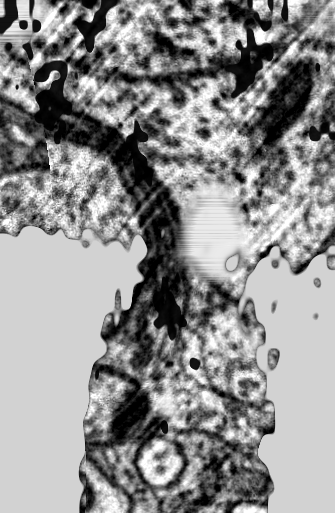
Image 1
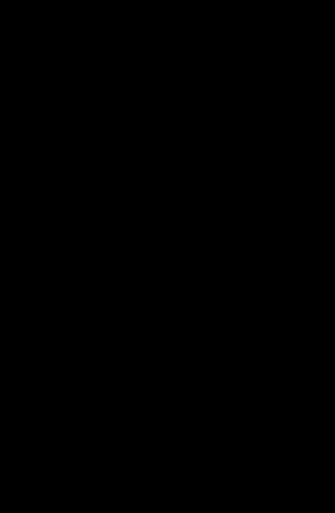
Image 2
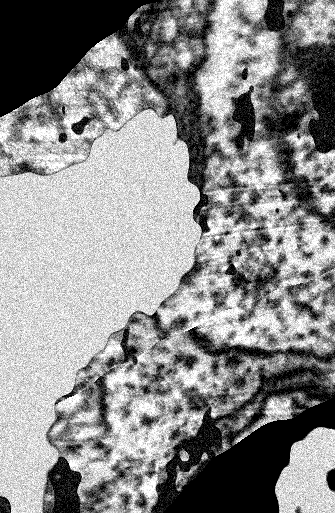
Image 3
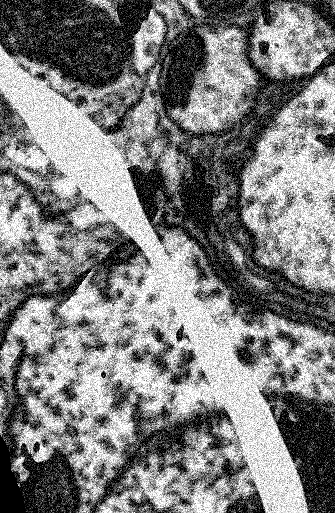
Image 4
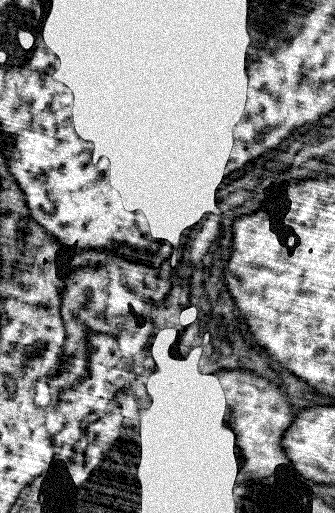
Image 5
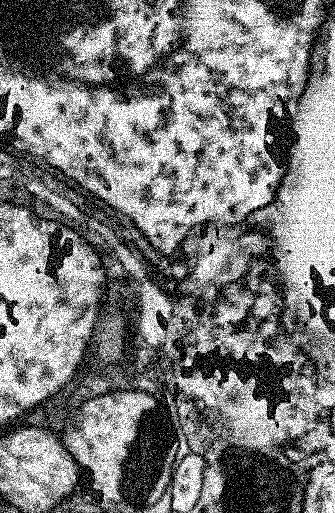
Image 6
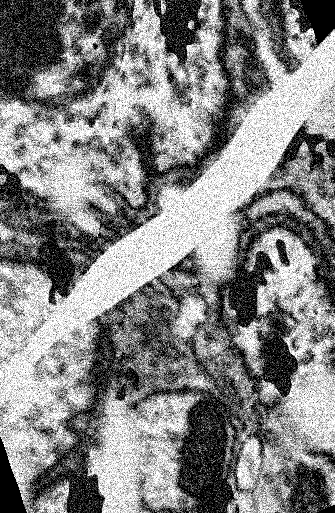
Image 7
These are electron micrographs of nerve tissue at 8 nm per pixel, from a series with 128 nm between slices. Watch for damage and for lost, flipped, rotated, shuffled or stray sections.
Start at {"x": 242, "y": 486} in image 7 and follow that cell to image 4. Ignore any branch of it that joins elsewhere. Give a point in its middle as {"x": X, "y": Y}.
{"x": 149, "y": 31}

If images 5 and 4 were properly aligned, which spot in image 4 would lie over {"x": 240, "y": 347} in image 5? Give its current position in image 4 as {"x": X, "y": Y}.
{"x": 253, "y": 131}

